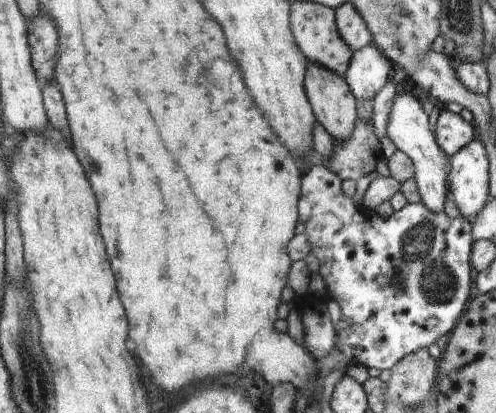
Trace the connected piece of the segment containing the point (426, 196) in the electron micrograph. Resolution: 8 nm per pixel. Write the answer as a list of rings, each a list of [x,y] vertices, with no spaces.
[[[398,93],[389,115],[387,137],[413,162],[413,179],[421,196],[421,203],[432,212],[442,212],[446,201],[446,181],[449,181],[446,179],[449,161],[446,161],[446,155],[440,151],[440,147],[436,145],[437,140],[428,129],[428,115],[422,111],[422,105],[412,93]]]

